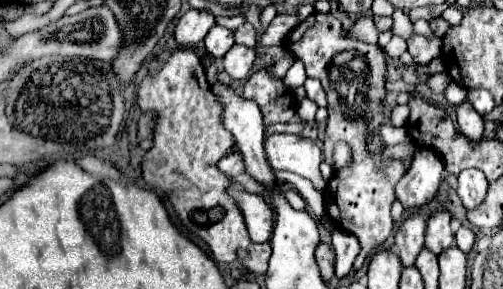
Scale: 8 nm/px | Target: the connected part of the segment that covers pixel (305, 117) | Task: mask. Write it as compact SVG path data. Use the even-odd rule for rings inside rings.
M302 99L302 101L298 103L298 115L300 115L300 119L302 119L304 123L314 121L316 109L318 109L318 105L316 105L314 101L310 101L310 99Z

